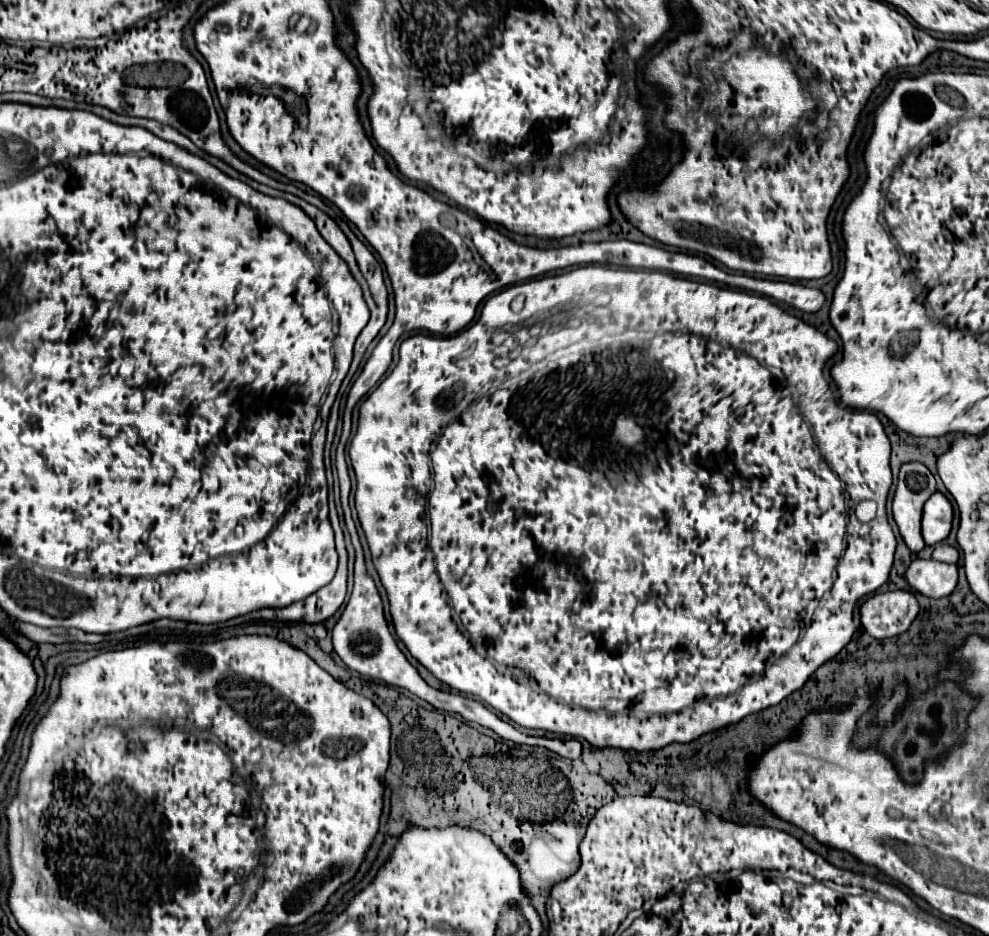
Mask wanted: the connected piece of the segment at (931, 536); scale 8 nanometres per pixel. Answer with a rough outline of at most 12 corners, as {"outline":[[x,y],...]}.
{"outline":[[943,493],[923,507],[921,533],[927,545],[951,531],[953,507]]}

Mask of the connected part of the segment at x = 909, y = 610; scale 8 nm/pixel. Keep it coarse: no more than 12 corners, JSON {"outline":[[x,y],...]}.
{"outline":[[909,591],[869,597],[861,625],[875,639],[901,635],[919,613]]}

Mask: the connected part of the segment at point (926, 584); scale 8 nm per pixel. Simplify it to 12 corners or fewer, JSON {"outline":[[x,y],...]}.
{"outline":[[915,559],[905,571],[913,591],[941,599],[957,585],[957,565]]}

